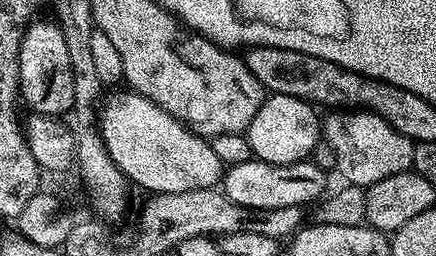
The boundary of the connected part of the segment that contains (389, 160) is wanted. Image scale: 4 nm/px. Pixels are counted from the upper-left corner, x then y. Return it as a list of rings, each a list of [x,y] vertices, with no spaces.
[[[339,108],[328,114],[331,115],[322,119],[321,134],[333,148],[335,170],[344,183],[366,188],[377,184],[377,180],[385,180],[385,176],[397,176],[412,169],[415,143],[372,110]]]

